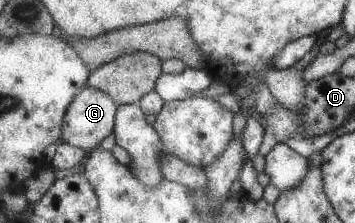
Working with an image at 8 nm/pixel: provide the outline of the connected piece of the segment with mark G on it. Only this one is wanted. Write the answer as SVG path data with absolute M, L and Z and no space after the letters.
M86 86L72 100L66 112L62 141L88 152L115 132L115 116L119 105L110 94Z

